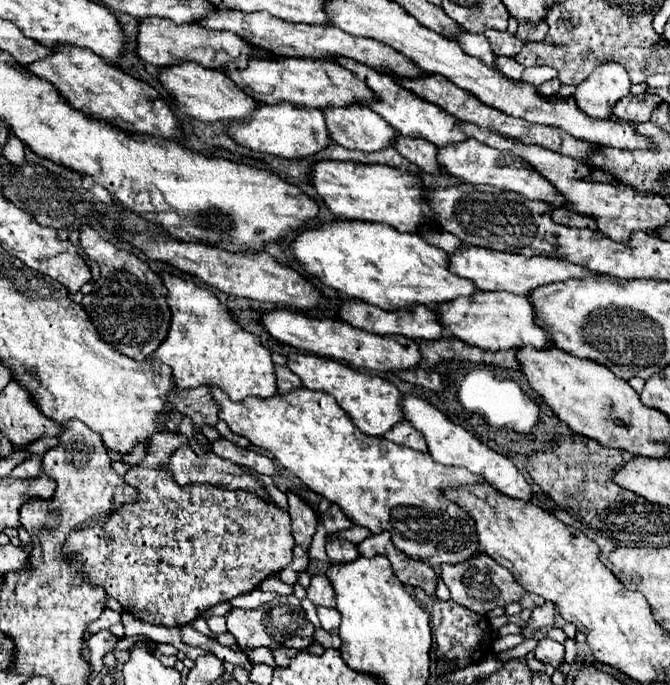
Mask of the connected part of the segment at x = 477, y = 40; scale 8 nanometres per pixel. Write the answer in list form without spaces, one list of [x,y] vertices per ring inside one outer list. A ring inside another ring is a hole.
[[[465,32],[465,34],[461,34],[457,40],[459,40],[461,48],[463,48],[467,54],[477,56],[477,58],[481,58],[485,64],[493,66],[495,54],[493,54],[493,50],[489,48],[489,42],[485,40],[483,34],[471,34],[471,32]]]

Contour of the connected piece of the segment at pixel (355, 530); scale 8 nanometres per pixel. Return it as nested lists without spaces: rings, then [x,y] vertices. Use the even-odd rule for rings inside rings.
[[[351,526],[349,530],[343,530],[341,534],[333,534],[333,536],[341,536],[341,538],[347,538],[351,540],[353,544],[359,544],[365,536],[369,536],[371,532],[367,528],[361,528],[361,526]]]

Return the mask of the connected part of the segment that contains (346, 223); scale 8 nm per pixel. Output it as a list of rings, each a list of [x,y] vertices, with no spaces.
[[[343,220],[333,224],[323,224],[305,230],[291,244],[293,256],[305,266],[305,270],[317,276],[323,284],[351,296],[359,298],[367,304],[385,308],[385,310],[403,310],[407,306],[423,304],[423,306],[439,306],[451,302],[459,296],[473,296],[477,286],[473,280],[461,278],[449,268],[449,254],[437,246],[427,244],[419,234],[405,234],[389,228],[385,224],[369,224],[357,220]]]

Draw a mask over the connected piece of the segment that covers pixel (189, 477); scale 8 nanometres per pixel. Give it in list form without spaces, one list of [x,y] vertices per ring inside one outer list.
[[[185,418],[185,420],[181,422],[179,432],[181,432],[181,434],[185,434],[185,436],[191,440],[191,444],[189,444],[187,448],[177,450],[177,452],[171,456],[169,470],[171,470],[173,478],[177,480],[177,484],[181,484],[181,486],[187,486],[187,484],[215,484],[215,486],[229,488],[229,490],[233,490],[233,488],[239,488],[239,490],[249,490],[249,492],[259,494],[261,498],[269,498],[267,490],[263,488],[263,484],[261,484],[259,480],[251,478],[251,476],[249,476],[249,474],[245,474],[245,472],[241,472],[241,470],[239,470],[233,462],[229,462],[229,460],[221,460],[221,458],[219,458],[217,454],[213,454],[213,452],[205,452],[205,450],[197,444],[197,440],[193,438],[195,426],[191,424],[191,420],[189,420],[189,418]]]

